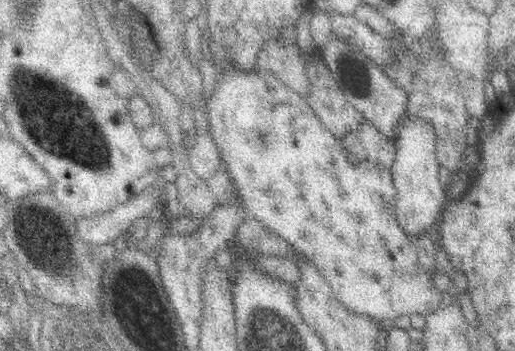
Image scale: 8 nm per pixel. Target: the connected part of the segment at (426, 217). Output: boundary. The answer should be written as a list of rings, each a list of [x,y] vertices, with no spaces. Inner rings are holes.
[[[402,116],[393,144],[395,158],[390,178],[395,190],[395,215],[407,237],[414,242],[421,232],[433,233],[445,207],[447,189],[439,182],[441,169],[437,158],[437,136],[431,120],[419,116]]]

